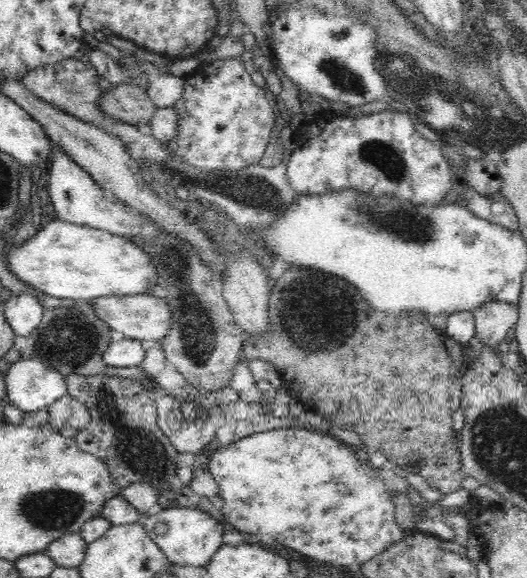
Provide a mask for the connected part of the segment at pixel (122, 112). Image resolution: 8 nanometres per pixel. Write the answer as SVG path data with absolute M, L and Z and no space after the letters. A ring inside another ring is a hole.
M136 84L112 86L100 97L100 110L116 121L147 129L159 107L148 97L148 92Z

